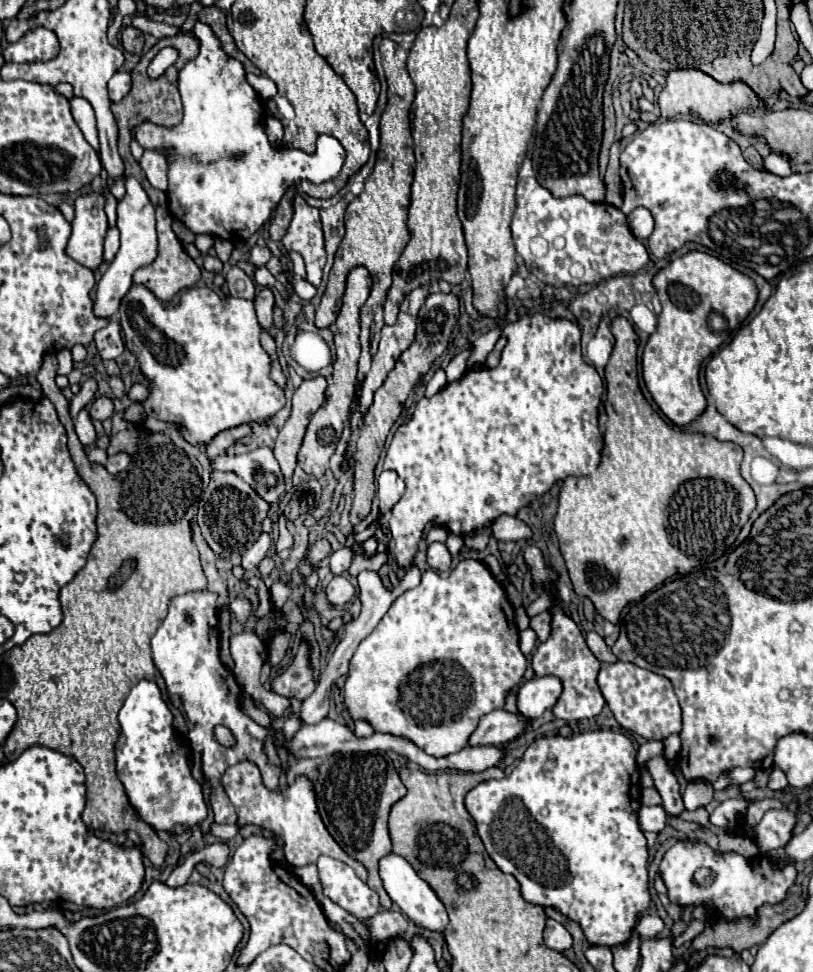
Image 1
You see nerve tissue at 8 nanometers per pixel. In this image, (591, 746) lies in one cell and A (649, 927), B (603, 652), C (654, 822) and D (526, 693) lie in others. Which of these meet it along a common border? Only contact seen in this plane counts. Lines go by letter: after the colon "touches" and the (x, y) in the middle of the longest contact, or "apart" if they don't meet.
A: touches (637, 921)
B: apart
C: touches (638, 820)
D: apart

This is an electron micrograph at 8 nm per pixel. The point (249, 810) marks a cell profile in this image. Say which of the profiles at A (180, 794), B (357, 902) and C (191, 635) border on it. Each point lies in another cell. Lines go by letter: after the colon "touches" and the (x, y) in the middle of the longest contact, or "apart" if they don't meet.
A: apart
B: touches (341, 861)
C: touches (227, 794)

